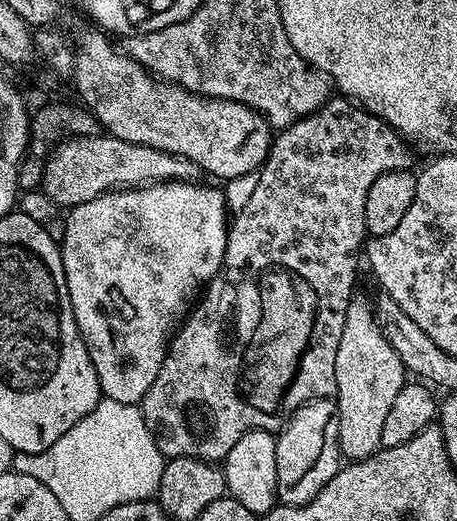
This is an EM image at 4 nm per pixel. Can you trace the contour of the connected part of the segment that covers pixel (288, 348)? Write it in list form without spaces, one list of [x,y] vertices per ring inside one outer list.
[[[332,97],[320,106],[314,115],[292,123],[283,128],[275,136],[268,159],[258,171],[260,180],[254,188],[250,201],[235,212],[228,228],[228,240],[224,250],[224,264],[220,271],[207,284],[202,298],[195,304],[194,310],[185,318],[182,326],[171,336],[164,352],[162,369],[158,369],[158,377],[154,377],[154,385],[144,394],[142,410],[146,425],[152,430],[158,449],[168,459],[178,457],[194,457],[206,463],[223,461],[234,449],[238,437],[248,431],[279,432],[292,414],[303,403],[312,399],[326,399],[336,393],[336,358],[338,357],[338,341],[342,341],[342,325],[346,325],[346,309],[354,298],[352,286],[356,283],[356,254],[361,254],[366,243],[366,193],[370,193],[370,185],[382,177],[382,173],[403,171],[409,166],[412,155],[407,151],[405,140],[386,121],[382,121],[374,113],[347,97]]]

